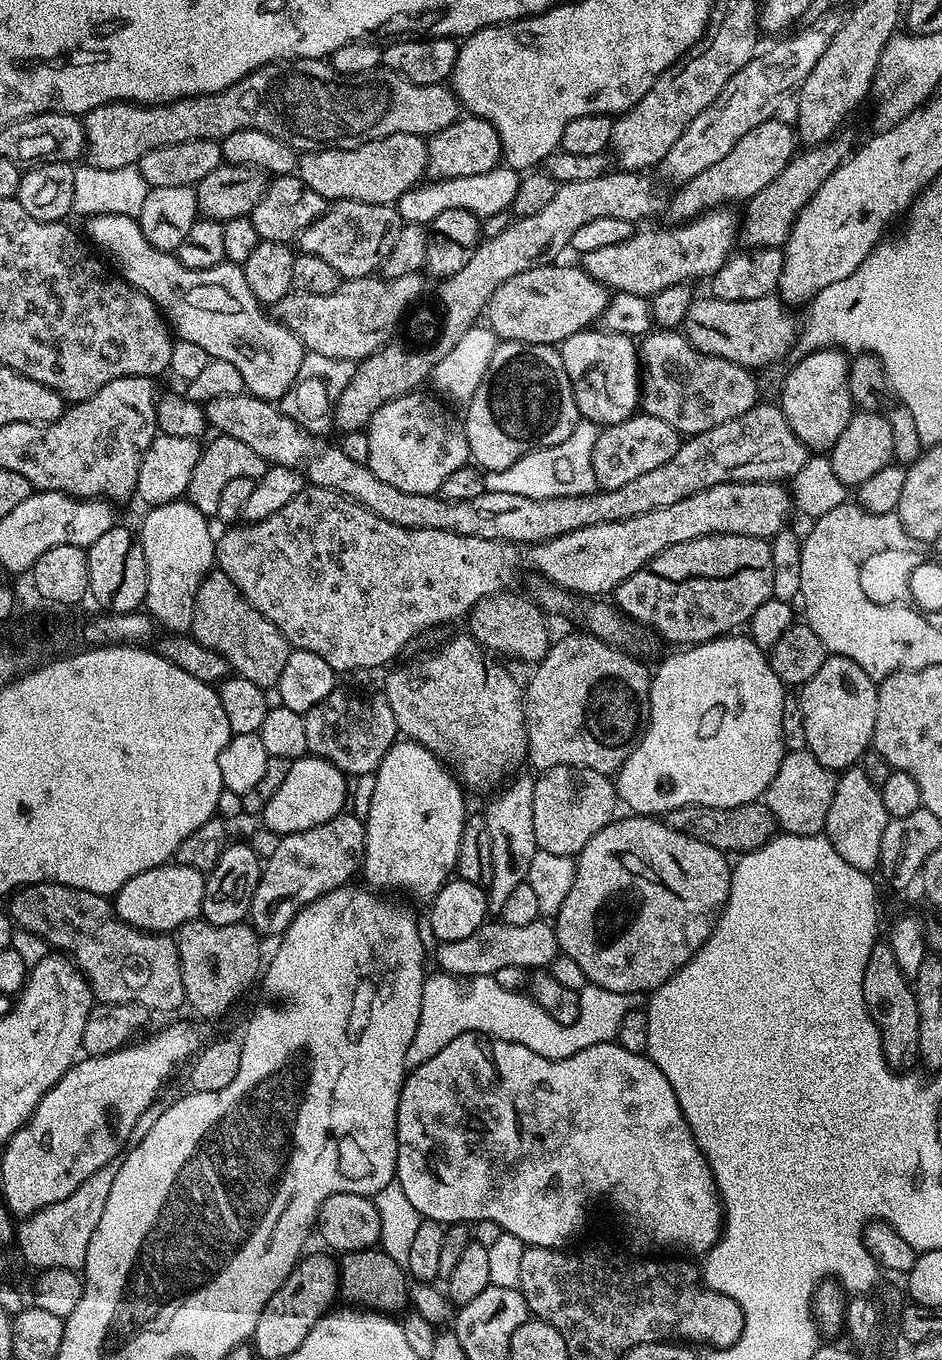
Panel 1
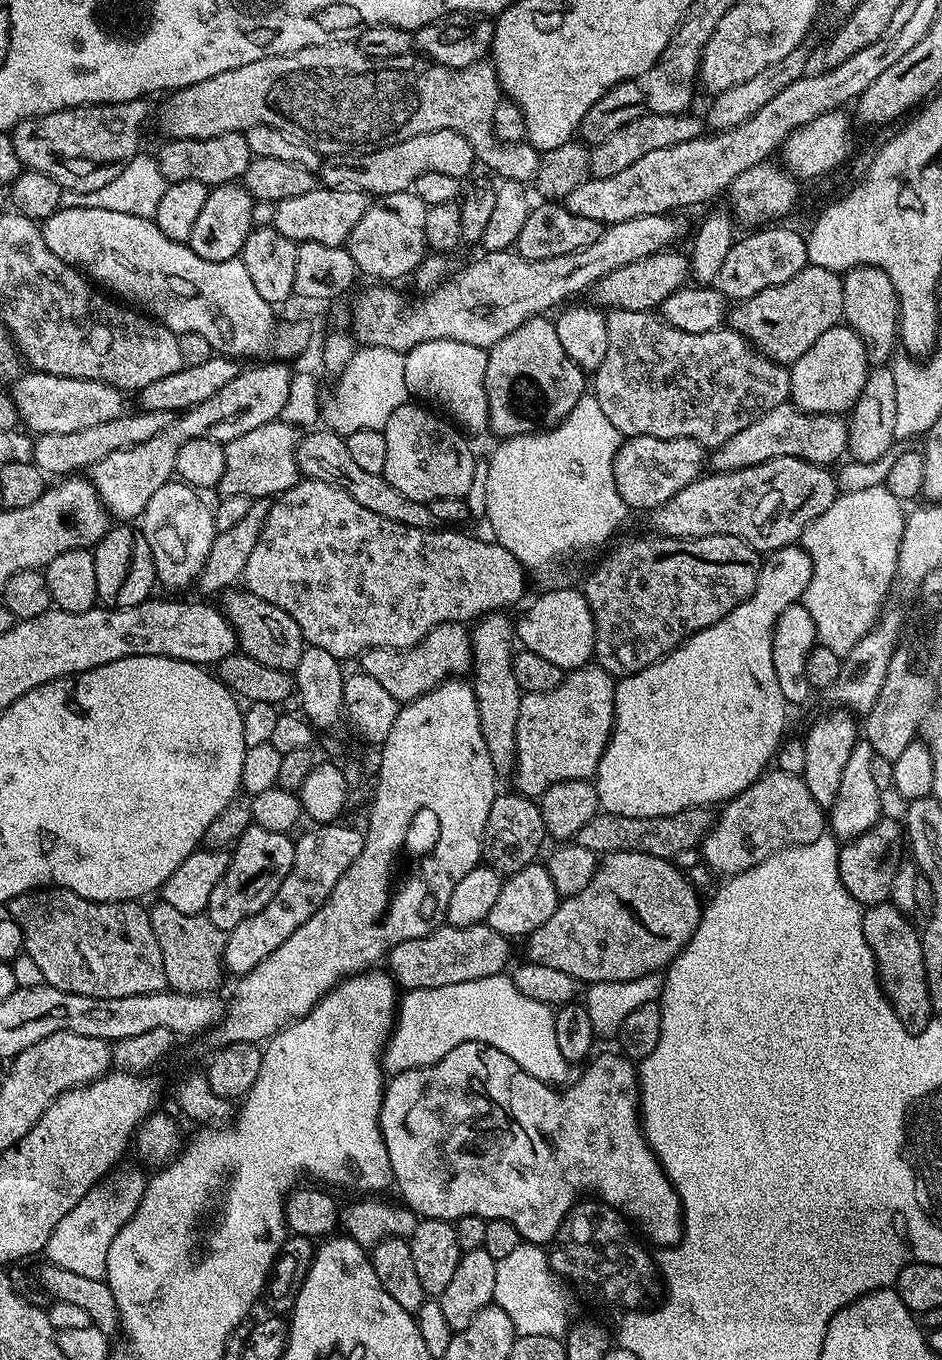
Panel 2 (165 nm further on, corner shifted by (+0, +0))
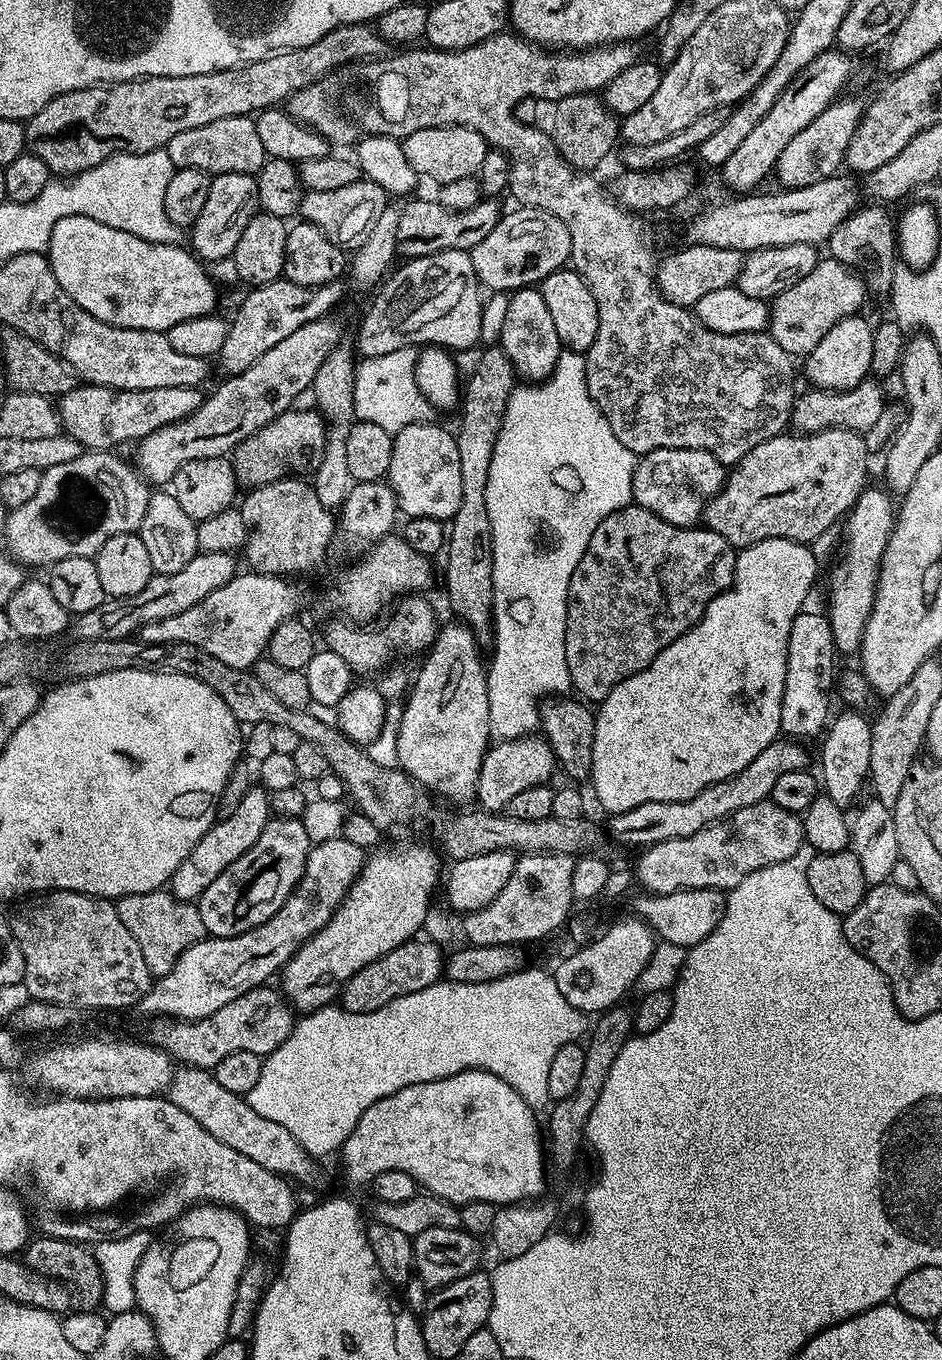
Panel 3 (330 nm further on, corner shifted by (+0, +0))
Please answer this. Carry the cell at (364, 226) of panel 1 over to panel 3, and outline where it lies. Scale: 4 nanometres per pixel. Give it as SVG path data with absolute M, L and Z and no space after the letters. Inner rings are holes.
M482 198L478 202L478 206L470 206L470 210L446 210L446 206L440 204L439 199L432 200L412 200L409 199L408 205L403 205L400 214L400 225L398 226L398 248L405 257L413 258L418 256L434 254L438 251L464 251L471 253L474 246L478 246L478 242L482 242L482 238L486 238L486 234L490 234L490 230L494 230L494 226L498 226L502 209L499 208L497 201L492 198Z

